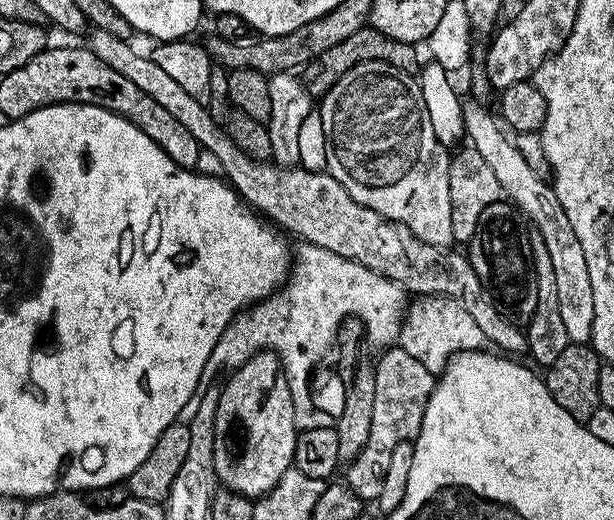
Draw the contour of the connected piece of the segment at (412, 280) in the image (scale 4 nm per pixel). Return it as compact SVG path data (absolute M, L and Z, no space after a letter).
M93 28L88 36L87 44L91 51L103 62L107 62L107 66L111 66L111 70L116 70L118 74L123 74L123 78L135 82L135 86L139 86L139 90L143 90L143 94L155 98L155 102L159 102L159 106L163 106L163 110L167 110L167 114L171 114L171 118L177 119L204 151L215 154L223 166L224 179L233 185L233 189L241 195L242 200L258 213L273 221L280 229L286 233L294 232L295 235L301 236L297 238L304 243L323 246L323 250L331 250L331 254L339 254L343 258L367 266L367 270L375 270L379 274L383 274L388 280L394 280L399 287L404 288L406 293L416 294L418 297L446 296L454 299L471 314L472 319L486 334L488 343L498 353L517 354L513 352L524 353L528 349L529 338L523 331L522 325L511 323L497 309L497 303L479 282L479 274L475 274L468 255L461 253L460 256L459 253L453 252L452 247L440 248L415 238L415 234L411 234L411 230L405 225L396 224L393 220L383 218L375 210L355 202L355 198L351 198L351 194L347 194L347 190L343 190L343 186L334 176L329 175L328 171L312 172L300 166L282 166L276 162L256 160L243 154L243 150L239 146L235 146L235 142L229 137L226 125L209 113L206 101L191 98L191 94L187 94L187 90L183 90L183 86L179 86L179 82L173 81L163 71L163 66L155 66L152 55L145 53L144 56L143 53L136 52L129 40L119 38L115 34L107 34L107 30Z

